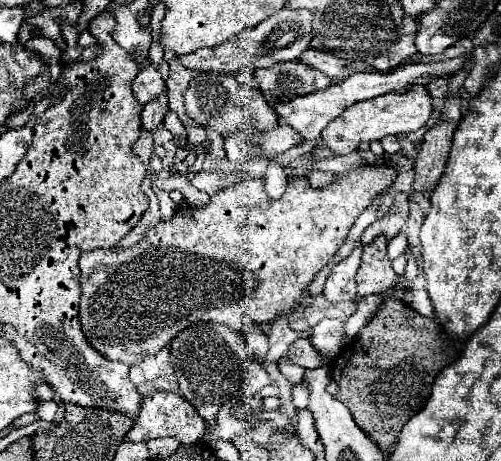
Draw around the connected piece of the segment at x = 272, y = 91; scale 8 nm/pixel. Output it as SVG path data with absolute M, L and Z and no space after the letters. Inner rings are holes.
M278 62L268 68L268 72L256 72L256 86L266 94L266 98L294 98L300 94L316 92L328 88L332 80L320 70L300 62Z

